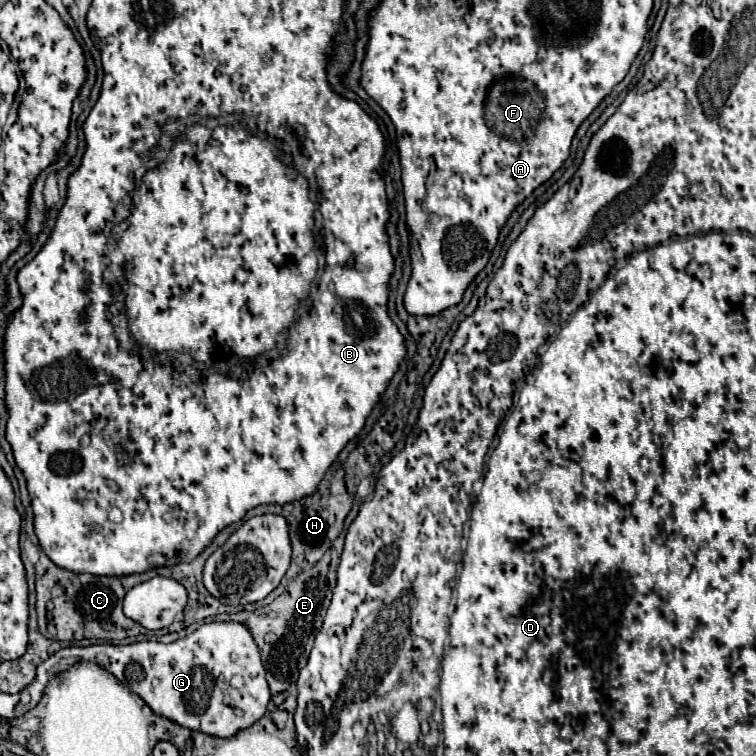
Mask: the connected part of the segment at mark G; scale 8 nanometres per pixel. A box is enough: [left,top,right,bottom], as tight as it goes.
[94,622,270,738]

